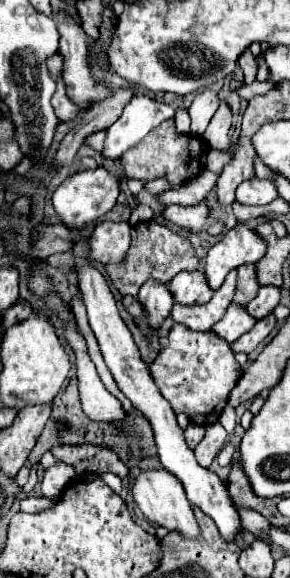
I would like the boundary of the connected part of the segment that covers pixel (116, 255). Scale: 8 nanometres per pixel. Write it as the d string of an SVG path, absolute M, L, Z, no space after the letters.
M102 221L90 235L92 261L124 263L130 249L132 225L128 221Z

